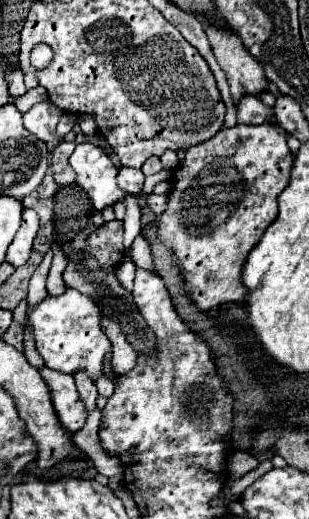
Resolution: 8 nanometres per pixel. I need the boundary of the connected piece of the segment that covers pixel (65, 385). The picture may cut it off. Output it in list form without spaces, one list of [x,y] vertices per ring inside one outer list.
[[[42,368],[40,374],[52,390],[54,408],[62,426],[66,426],[70,432],[82,430],[82,426],[86,424],[88,410],[84,402],[80,400],[80,394],[74,386],[74,378],[70,374],[62,374],[62,372],[48,370],[48,368]]]

